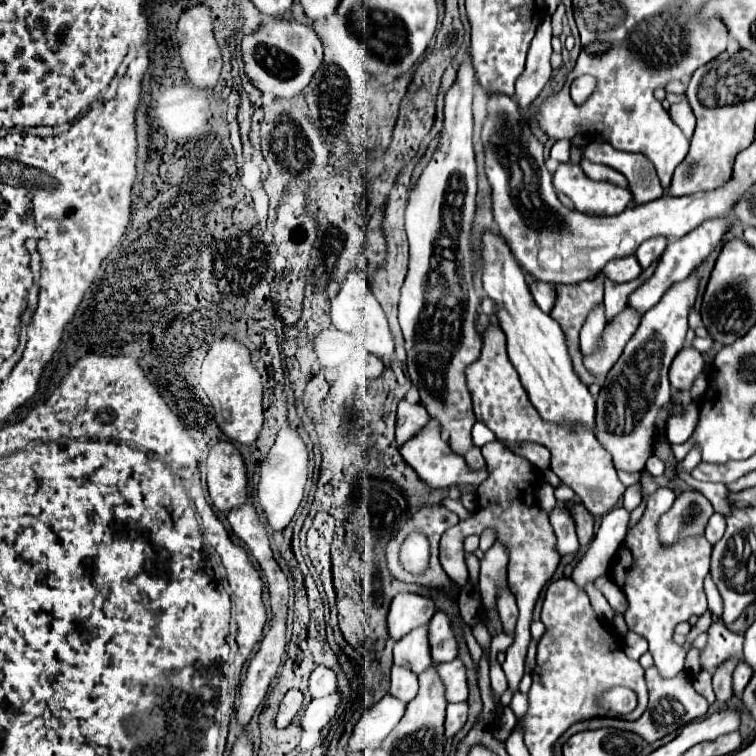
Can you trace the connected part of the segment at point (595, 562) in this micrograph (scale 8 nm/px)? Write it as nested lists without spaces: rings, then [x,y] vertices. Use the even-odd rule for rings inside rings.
[[[613,508],[603,516],[593,542],[573,568],[571,580],[579,588],[585,588],[589,582],[595,582],[609,572],[611,560],[629,530],[629,518],[631,512],[627,512],[625,508]]]

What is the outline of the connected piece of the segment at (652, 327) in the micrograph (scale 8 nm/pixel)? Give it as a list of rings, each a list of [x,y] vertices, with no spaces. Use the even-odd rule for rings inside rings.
[[[697,272],[685,280],[675,282],[657,306],[643,314],[641,324],[633,338],[627,342],[625,352],[607,374],[607,380],[597,398],[597,440],[611,452],[615,468],[625,472],[641,472],[651,456],[653,422],[659,408],[671,398],[671,384],[667,378],[671,360],[683,348],[689,330],[687,318],[695,306],[699,290]]]

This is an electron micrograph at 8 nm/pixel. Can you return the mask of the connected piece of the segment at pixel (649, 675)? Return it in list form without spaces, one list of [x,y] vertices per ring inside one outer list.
[[[655,666],[645,671],[645,680],[647,681],[647,688],[649,692],[649,704],[645,710],[645,714],[635,720],[635,722],[625,722],[620,718],[592,718],[592,730],[599,728],[615,728],[618,730],[629,730],[639,734],[645,742],[653,744],[655,740],[661,740],[667,734],[677,732],[677,728],[683,728],[685,724],[689,724],[695,718],[701,718],[707,714],[709,704],[705,702],[703,696],[699,696],[693,686],[691,686],[691,676],[687,676],[685,672],[681,672],[679,676],[665,680],[657,674]]]

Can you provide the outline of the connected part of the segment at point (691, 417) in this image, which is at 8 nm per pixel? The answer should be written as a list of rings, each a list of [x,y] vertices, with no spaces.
[[[689,402],[685,404],[685,414],[675,414],[673,418],[667,420],[665,426],[665,434],[669,438],[671,444],[683,444],[695,430],[699,420],[699,410],[697,410],[697,402]]]

